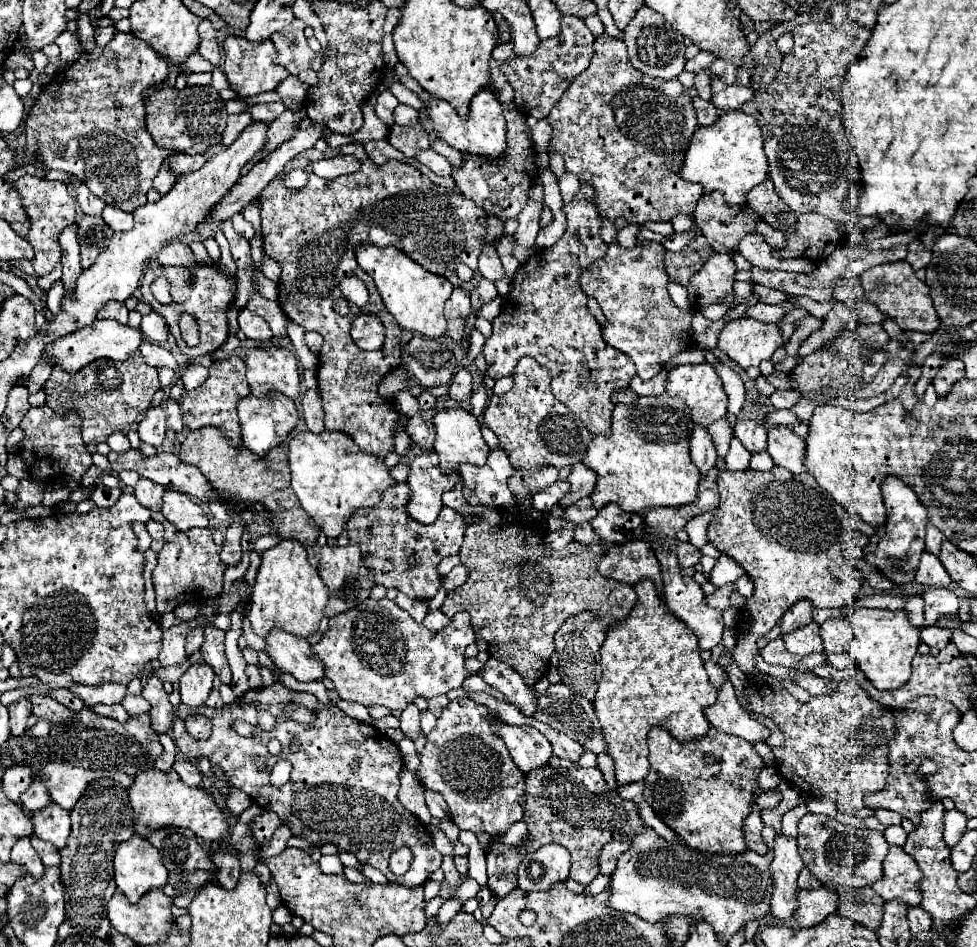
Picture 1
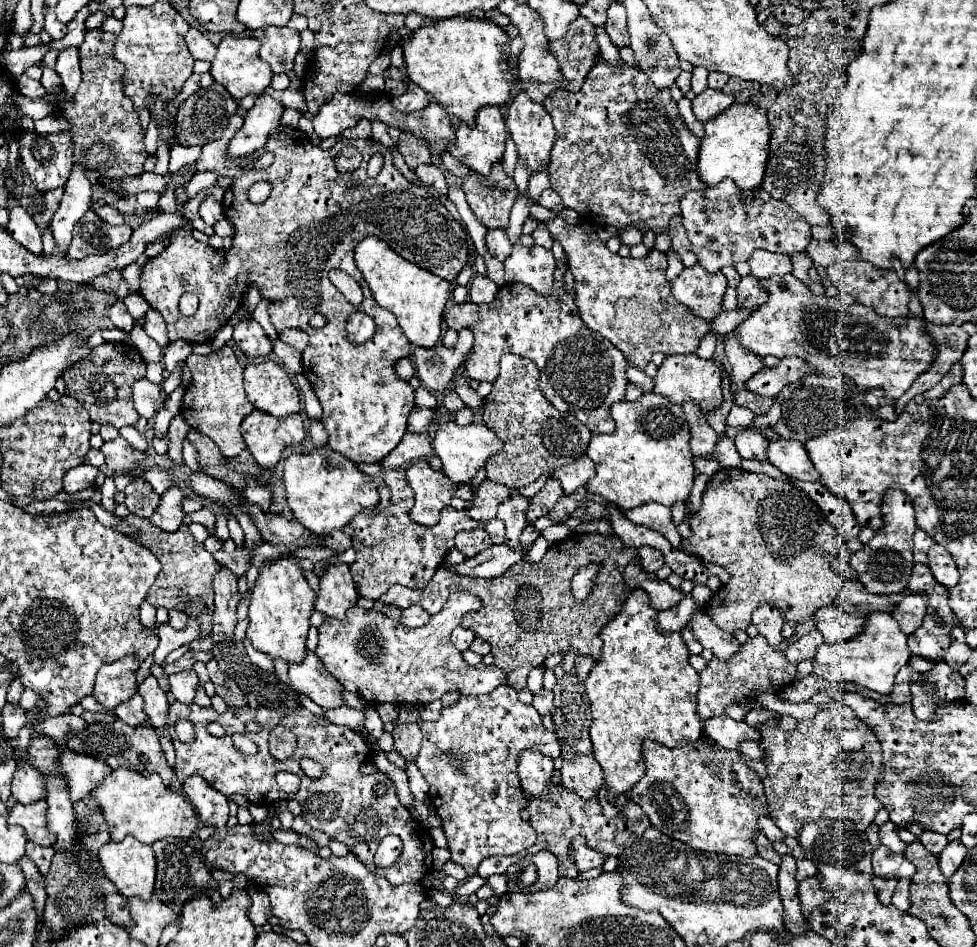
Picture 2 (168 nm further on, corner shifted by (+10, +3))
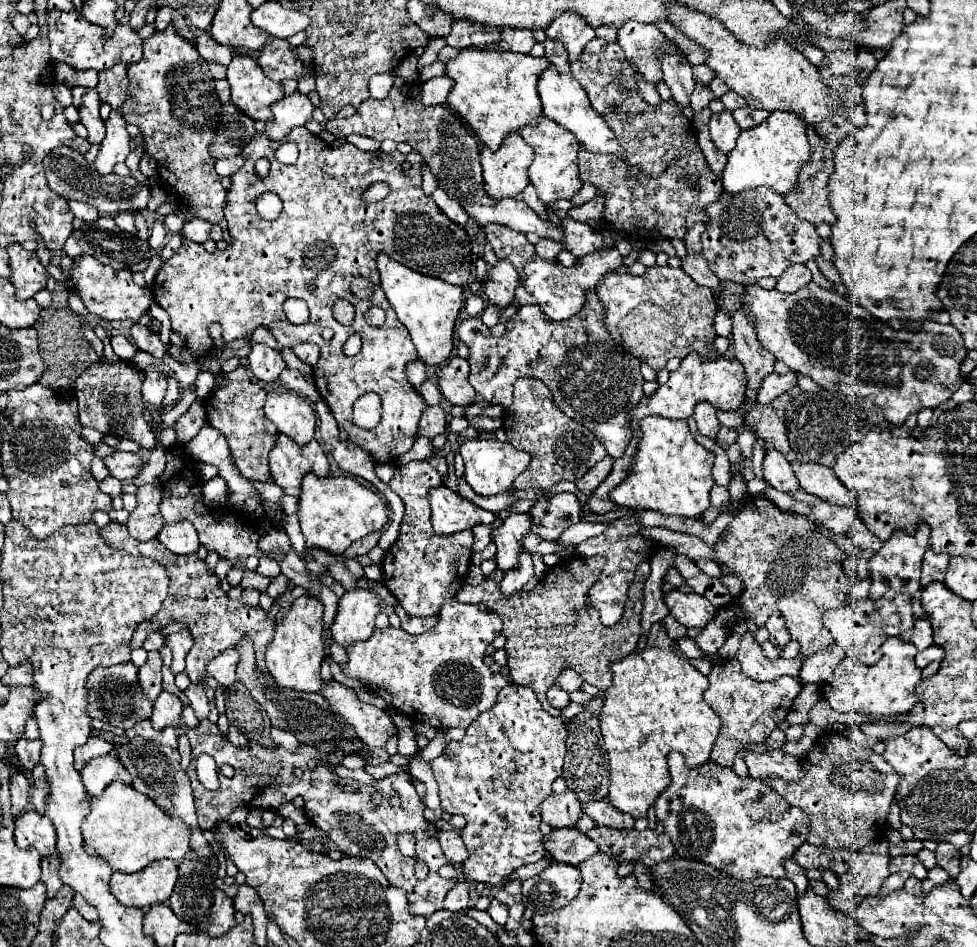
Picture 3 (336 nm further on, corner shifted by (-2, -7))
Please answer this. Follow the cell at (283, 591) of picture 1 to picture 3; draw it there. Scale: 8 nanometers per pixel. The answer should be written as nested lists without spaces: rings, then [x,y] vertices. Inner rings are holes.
[[[302,595],[298,597],[284,617],[276,621],[274,637],[266,647],[266,667],[280,687],[298,689],[298,691],[318,691],[322,685],[320,663],[324,661],[324,643],[322,643],[322,611],[324,605],[320,599]]]

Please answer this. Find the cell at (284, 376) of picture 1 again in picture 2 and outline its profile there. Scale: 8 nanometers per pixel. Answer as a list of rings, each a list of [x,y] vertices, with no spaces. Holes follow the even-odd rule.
[[[274,361],[248,365],[244,369],[244,389],[256,409],[274,417],[288,417],[300,411],[298,389]]]

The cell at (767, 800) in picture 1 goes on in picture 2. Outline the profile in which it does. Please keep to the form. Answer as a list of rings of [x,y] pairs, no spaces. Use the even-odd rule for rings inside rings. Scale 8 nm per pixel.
[[[760,817],[758,819],[758,825],[760,825],[760,831],[774,843],[774,841],[784,841],[786,837],[784,837],[784,833],[776,827],[776,823],[774,823],[774,819],[772,817]]]

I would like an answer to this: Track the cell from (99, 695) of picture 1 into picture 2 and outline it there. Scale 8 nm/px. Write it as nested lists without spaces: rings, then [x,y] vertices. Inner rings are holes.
[[[136,655],[104,665],[98,671],[98,679],[94,685],[96,699],[108,709],[114,709],[116,705],[128,701],[138,687],[136,683],[138,667],[140,667],[140,659],[136,659]]]

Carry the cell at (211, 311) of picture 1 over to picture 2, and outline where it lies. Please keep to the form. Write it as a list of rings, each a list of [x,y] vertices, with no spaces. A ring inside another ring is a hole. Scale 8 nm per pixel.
[[[232,115],[230,117],[230,125],[226,127],[222,139],[208,143],[202,147],[202,155],[196,161],[196,169],[198,171],[212,171],[216,175],[228,175],[234,179],[232,187],[224,193],[222,199],[222,207],[224,207],[224,215],[228,217],[230,223],[234,223],[236,233],[232,235],[232,245],[230,249],[214,249],[212,245],[204,245],[198,243],[193,238],[191,230],[187,227],[176,229],[176,233],[170,233],[170,243],[168,247],[164,247],[164,251],[152,259],[146,261],[146,265],[142,267],[142,277],[140,277],[140,295],[150,303],[150,307],[154,307],[156,311],[162,313],[166,325],[168,325],[168,337],[170,341],[192,341],[192,343],[202,343],[202,341],[210,341],[216,331],[226,325],[226,321],[234,315],[234,311],[242,305],[246,289],[250,283],[254,283],[262,295],[262,299],[268,301],[276,301],[274,305],[268,305],[268,313],[272,319],[272,325],[278,331],[284,329],[302,329],[310,335],[310,343],[308,347],[302,351],[302,365],[304,365],[304,375],[306,379],[312,383],[312,389],[324,409],[324,417],[322,423],[330,435],[330,449],[342,453],[344,457],[352,459],[354,463],[378,463],[382,461],[404,437],[406,433],[406,421],[408,415],[414,407],[414,387],[410,387],[408,381],[402,381],[396,377],[394,373],[394,363],[406,355],[410,355],[410,343],[406,341],[404,333],[400,331],[400,325],[396,323],[396,317],[390,311],[384,311],[382,307],[376,307],[376,301],[372,299],[372,291],[368,291],[368,285],[364,283],[364,279],[360,277],[360,273],[356,273],[356,261],[354,261],[354,247],[368,235],[374,235],[378,239],[384,239],[386,243],[390,243],[390,247],[404,259],[408,259],[410,263],[446,279],[446,281],[454,281],[458,277],[458,273],[468,265],[468,245],[466,245],[466,235],[464,229],[458,221],[454,221],[454,217],[448,213],[448,209],[440,203],[440,199],[436,199],[434,195],[430,195],[424,187],[418,187],[414,183],[410,183],[392,163],[392,155],[388,151],[388,147],[370,141],[370,139],[342,139],[336,147],[324,151],[318,145],[314,145],[310,139],[306,139],[306,135],[296,129],[296,127],[286,127],[280,125],[276,127],[276,131],[272,131],[272,135],[268,137],[266,145],[260,151],[272,151],[274,153],[274,163],[272,167],[268,167],[262,173],[248,173],[242,171],[240,167],[246,165],[248,161],[258,157],[258,151],[250,157],[246,155],[244,161],[232,159],[232,163],[228,163],[228,159],[224,159],[224,155],[228,155],[228,143],[234,137],[234,133],[242,127],[242,117],[240,115]],[[342,145],[354,145],[358,151],[364,153],[362,157],[362,165],[354,171],[354,173],[340,173],[334,167],[334,153],[338,153],[338,149]],[[376,153],[384,155],[384,169],[380,171],[380,175],[376,179],[370,179],[366,175],[366,165],[368,159]],[[260,179],[266,179],[272,183],[272,195],[264,205],[252,205],[248,201],[248,187]],[[348,181],[360,181],[360,187],[348,189],[346,183]],[[332,269],[340,269],[348,275],[352,275],[362,291],[364,291],[364,301],[360,305],[350,305],[344,295],[330,283],[328,273]],[[182,293],[194,293],[200,299],[200,307],[192,317],[182,317],[180,309],[178,309],[178,299],[182,297]],[[354,311],[362,311],[368,313],[374,323],[376,323],[376,331],[372,335],[372,339],[368,339],[364,345],[356,345],[350,343],[346,337],[346,319],[350,313]],[[314,313],[322,313],[326,317],[326,325],[324,329],[312,329],[310,327],[310,317]]]

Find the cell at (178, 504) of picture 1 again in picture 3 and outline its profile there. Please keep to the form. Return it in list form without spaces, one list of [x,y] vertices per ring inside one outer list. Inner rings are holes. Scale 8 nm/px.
[[[178,521],[174,525],[164,525],[162,531],[156,535],[160,543],[164,543],[176,555],[188,555],[198,551],[198,533],[188,521]]]

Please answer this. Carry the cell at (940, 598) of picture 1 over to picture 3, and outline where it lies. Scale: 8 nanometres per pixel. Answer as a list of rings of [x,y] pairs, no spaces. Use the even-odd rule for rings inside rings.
[[[916,619],[914,627],[904,631],[902,639],[912,641],[920,651],[930,647],[932,645],[932,625],[930,625],[930,621],[928,619]]]

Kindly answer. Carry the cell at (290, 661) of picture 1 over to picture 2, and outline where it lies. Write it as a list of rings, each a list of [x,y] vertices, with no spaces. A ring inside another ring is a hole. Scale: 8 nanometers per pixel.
[[[306,653],[304,663],[290,663],[290,685],[310,697],[324,709],[334,709],[344,705],[342,693],[344,687],[332,679],[332,675],[324,669],[320,659],[314,653]]]

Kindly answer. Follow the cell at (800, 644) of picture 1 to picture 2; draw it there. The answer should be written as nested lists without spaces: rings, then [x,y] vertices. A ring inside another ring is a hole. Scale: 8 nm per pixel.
[[[814,629],[814,631],[806,633],[802,639],[798,639],[798,641],[786,651],[786,659],[788,659],[790,663],[802,663],[802,661],[806,661],[806,659],[814,659],[816,649],[818,649],[818,645],[822,645],[822,643],[824,643],[824,639],[822,639],[820,631]]]

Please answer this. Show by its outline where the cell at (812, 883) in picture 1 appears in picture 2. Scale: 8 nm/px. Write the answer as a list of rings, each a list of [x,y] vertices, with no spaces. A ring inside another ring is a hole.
[[[800,859],[798,861],[798,875],[796,875],[796,879],[804,881],[806,877],[812,877],[812,875],[816,875],[816,865],[812,861],[808,861],[808,859]]]

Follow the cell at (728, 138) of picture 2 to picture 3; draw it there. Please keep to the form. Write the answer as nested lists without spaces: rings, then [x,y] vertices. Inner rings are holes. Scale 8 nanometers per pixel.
[[[772,111],[772,115],[756,125],[754,129],[740,131],[736,147],[728,153],[726,169],[722,171],[722,185],[728,193],[738,193],[744,189],[770,187],[772,191],[784,195],[796,187],[798,169],[810,157],[810,145],[804,133],[806,123],[788,111]]]

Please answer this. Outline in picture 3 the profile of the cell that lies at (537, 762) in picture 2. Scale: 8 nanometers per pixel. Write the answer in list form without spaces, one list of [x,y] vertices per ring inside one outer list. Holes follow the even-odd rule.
[[[568,789],[564,793],[550,793],[540,803],[540,813],[542,813],[542,821],[552,825],[554,829],[570,827],[570,825],[576,825],[582,813],[582,805],[576,793]]]

